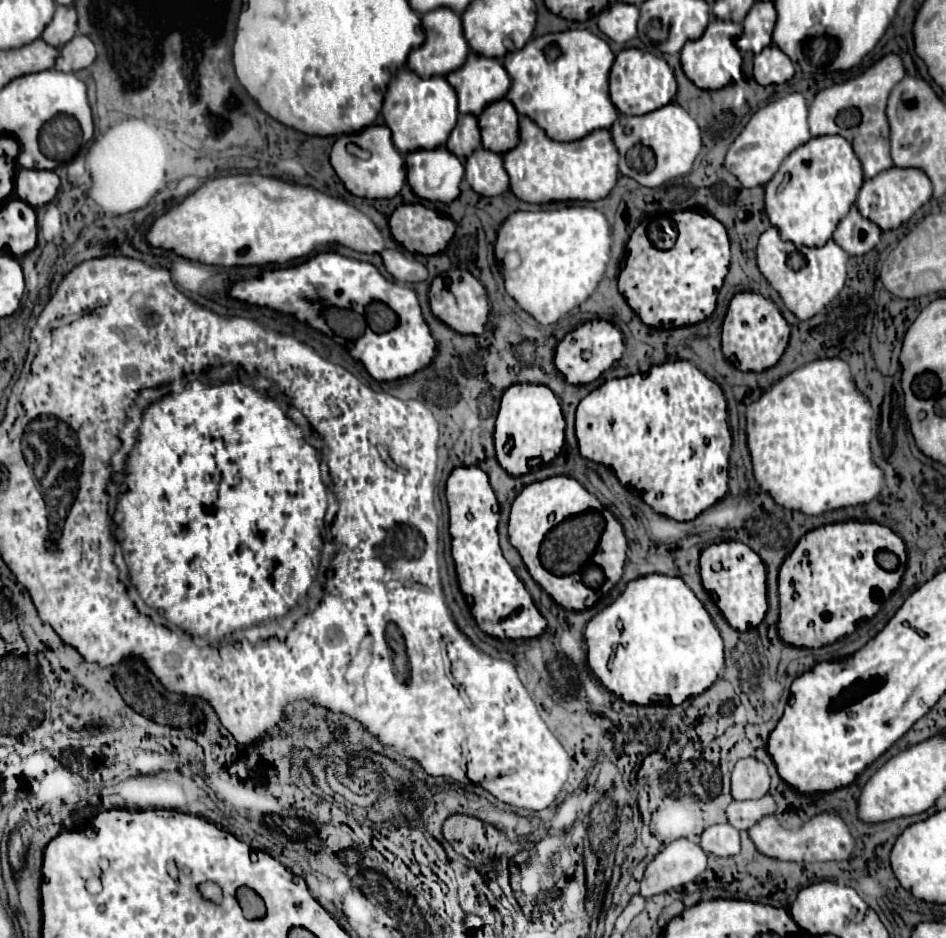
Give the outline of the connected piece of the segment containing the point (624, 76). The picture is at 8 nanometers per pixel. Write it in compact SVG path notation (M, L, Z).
M625 48L615 56L609 74L609 92L611 92L611 102L617 106L621 114L641 116L669 104L675 98L677 82L665 58L649 52L641 52L637 48Z

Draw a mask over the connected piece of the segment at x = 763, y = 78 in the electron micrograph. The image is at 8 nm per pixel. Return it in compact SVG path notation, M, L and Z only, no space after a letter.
M771 44L769 48L763 48L761 54L754 56L753 78L761 86L785 84L787 80L793 78L793 74L795 74L793 62L775 44Z

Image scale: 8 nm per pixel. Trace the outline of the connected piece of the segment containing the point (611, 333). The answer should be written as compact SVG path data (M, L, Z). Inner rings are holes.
M595 320L595 322L585 322L573 332L569 332L555 348L555 368L565 376L569 384L589 384L597 380L605 370L609 370L623 354L623 340L621 332L605 322L605 320Z

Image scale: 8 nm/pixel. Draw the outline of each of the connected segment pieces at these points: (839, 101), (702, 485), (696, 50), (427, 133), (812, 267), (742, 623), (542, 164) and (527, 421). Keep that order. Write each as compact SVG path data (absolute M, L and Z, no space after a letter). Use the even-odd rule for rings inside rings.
M887 54L869 70L865 70L859 78L847 80L843 84L835 84L817 92L815 100L809 106L809 128L811 136L827 136L839 134L851 142L857 158L861 160L865 178L891 168L889 156L889 124L885 116L885 104L891 88L905 76L905 68L897 54Z
M687 360L665 362L643 374L607 380L587 394L575 412L575 436L581 456L611 468L615 476L619 470L619 482L623 486L635 490L655 512L679 522L697 518L729 492L727 466L731 432L727 426L727 404L721 388L713 380L703 374L693 376L687 372L687 366L693 364Z
M713 18L705 34L701 36L701 40L693 40L685 44L681 50L681 64L683 64L687 78L703 90L719 90L731 82L740 80L743 77L742 56L739 48L735 46L739 34L743 34L742 24Z
M403 68L389 82L383 102L383 118L385 124L391 128L393 144L401 154L417 150L433 150L443 146L457 122L457 116L459 116L457 94L443 76L433 76L429 80L423 80L415 72Z
M767 228L759 236L757 244L757 266L769 284L779 292L785 306L799 318L809 320L821 312L843 288L847 278L847 252L829 240L819 248L805 248L803 254L795 248L793 242L781 238L777 228Z
M725 540L711 544L701 552L701 570L703 570L703 588L715 596L715 604L727 618L727 622L745 632L757 628L767 612L767 588L765 588L765 564L761 558L747 546L735 540Z
M527 116L519 118L519 128L521 128L521 140L517 144L517 148L509 150L505 154L505 170L511 178L511 190L519 200L531 202L531 204L547 204L547 202L557 202L557 200L601 200L605 198L611 188L615 186L617 178L619 178L619 170L617 170L617 148L613 148L613 140L609 136L609 130L597 130L591 132L589 136L575 140L575 142L555 142L549 140L545 136L545 132L541 132L541 128L537 128L537 124L533 120L529 120Z
M513 384L505 390L497 414L497 424L495 424L497 460L507 474L513 477L523 476L531 470L528 464L531 458L541 458L547 464L561 452L565 442L563 430L565 430L565 420L563 420L559 400L547 386ZM551 432L555 436L543 436Z

